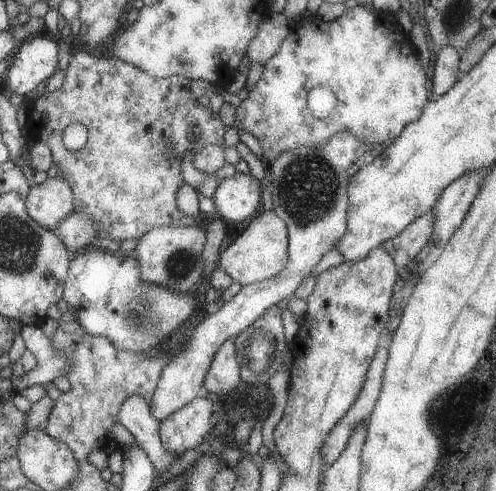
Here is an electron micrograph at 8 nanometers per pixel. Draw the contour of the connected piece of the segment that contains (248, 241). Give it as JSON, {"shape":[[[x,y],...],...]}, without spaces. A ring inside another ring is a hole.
{"shape":[[[273,210],[262,211],[224,252],[219,255],[218,267],[232,278],[234,283],[244,287],[279,275],[288,264],[290,254],[290,233],[283,217]]]}

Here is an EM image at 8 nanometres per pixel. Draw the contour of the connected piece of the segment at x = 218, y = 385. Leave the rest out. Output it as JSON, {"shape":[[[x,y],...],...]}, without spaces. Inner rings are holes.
{"shape":[[[231,338],[219,348],[215,360],[207,373],[203,384],[206,395],[212,396],[214,392],[226,394],[242,380],[242,368],[238,362],[238,352],[235,348],[235,340]]]}

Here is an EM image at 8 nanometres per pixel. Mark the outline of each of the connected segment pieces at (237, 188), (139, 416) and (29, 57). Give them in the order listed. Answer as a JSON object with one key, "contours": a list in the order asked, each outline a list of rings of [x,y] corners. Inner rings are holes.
{"contours":[[[[237,173],[221,180],[213,201],[226,223],[244,222],[256,212],[262,200],[260,182],[251,174]]],[[[133,395],[124,404],[121,424],[132,433],[137,446],[150,458],[158,474],[172,468],[176,456],[162,445],[159,436],[161,422],[151,414],[150,406],[139,395]]],[[[46,36],[23,42],[4,77],[8,92],[26,97],[42,82],[50,80],[60,66],[60,52],[60,43]]]]}

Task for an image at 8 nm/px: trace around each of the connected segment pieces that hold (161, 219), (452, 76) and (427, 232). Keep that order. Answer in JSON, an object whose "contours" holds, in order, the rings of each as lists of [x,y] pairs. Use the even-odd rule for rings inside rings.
{"contours":[[[[88,52],[74,53],[71,65],[66,70],[66,80],[63,86],[53,92],[45,92],[36,98],[30,106],[27,125],[34,124],[40,132],[40,138],[54,152],[55,164],[59,175],[70,181],[75,189],[75,204],[78,213],[85,213],[93,219],[93,224],[100,226],[102,234],[110,239],[120,241],[140,239],[147,235],[154,226],[160,227],[203,227],[209,221],[209,216],[199,213],[198,216],[188,216],[180,212],[176,204],[176,194],[185,182],[180,171],[182,155],[175,152],[175,158],[170,161],[159,156],[168,147],[174,147],[178,152],[194,150],[198,153],[209,145],[223,145],[226,128],[219,114],[213,112],[210,106],[202,106],[192,96],[192,80],[173,75],[164,79],[156,79],[135,65],[121,60],[109,53],[101,56]],[[70,124],[84,124],[89,130],[89,141],[80,151],[72,151],[64,144],[64,132]],[[191,124],[200,129],[198,140],[191,142],[186,138],[186,130]]],[[[442,46],[437,49],[432,76],[432,92],[434,97],[442,96],[458,82],[459,51],[453,46]]],[[[430,211],[404,228],[399,235],[388,239],[381,245],[395,257],[395,263],[402,268],[418,256],[418,252],[430,241],[432,232],[434,232],[434,212]]]]}

